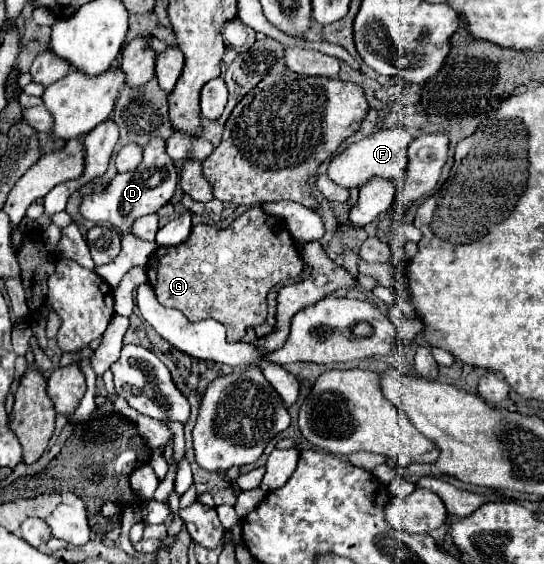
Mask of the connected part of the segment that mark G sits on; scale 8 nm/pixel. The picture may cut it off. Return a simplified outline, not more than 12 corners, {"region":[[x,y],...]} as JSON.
{"region":[[260,205],[158,247],[164,307],[240,341],[304,261]]}

